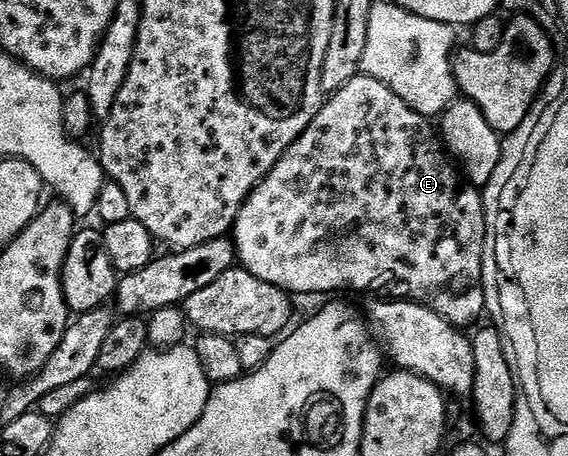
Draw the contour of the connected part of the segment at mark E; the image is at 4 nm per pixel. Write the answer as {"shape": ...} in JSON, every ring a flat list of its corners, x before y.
{"shape":[[367,75,356,76,351,82,347,82,347,86,343,86,343,90,332,93,322,103,317,117,311,122,311,126,307,126,307,130,303,130,301,137,283,154,283,158,279,158,279,162,275,162,275,166,267,174,267,178,263,178,263,182,259,182,259,186,245,200,245,204,239,210,237,220,233,224,231,239,234,248,237,249,237,259,240,267,246,268,251,274,255,274,255,278,259,278,263,282,271,282,271,286,282,288,283,291,290,294,296,292,382,292,382,297,391,300,412,300,414,304,422,304,424,308,431,309,435,314,439,314,447,322,454,324,458,330,469,330,478,323,476,322,480,316,486,315,485,311,485,281,487,279,487,257,485,254,485,246,487,237,485,235,485,202,482,193,474,184,470,184,464,175,459,171,456,163,451,159,448,152,445,151,438,133,435,131,426,117,421,116,415,110,411,110,411,106,407,106,407,102,403,102,403,98,399,98,399,94,395,94,383,82,379,82,375,78]]}

